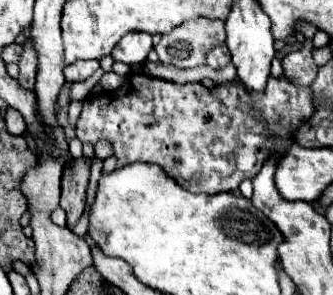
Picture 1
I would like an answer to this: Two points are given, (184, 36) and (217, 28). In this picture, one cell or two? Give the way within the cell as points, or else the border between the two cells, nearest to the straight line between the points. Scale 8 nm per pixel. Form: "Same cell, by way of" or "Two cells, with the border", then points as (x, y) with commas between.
Same cell, by way of (200, 30)

